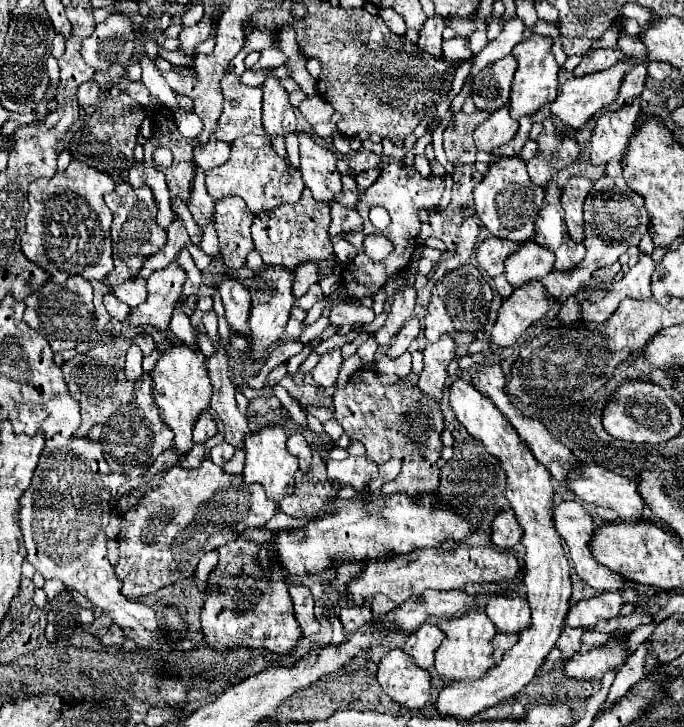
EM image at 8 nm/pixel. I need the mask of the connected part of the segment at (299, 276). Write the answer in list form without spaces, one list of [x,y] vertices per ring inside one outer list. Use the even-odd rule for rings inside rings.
[[[312,262],[300,264],[294,268],[294,284],[292,284],[292,294],[294,300],[298,300],[314,282],[318,282],[318,266]]]

